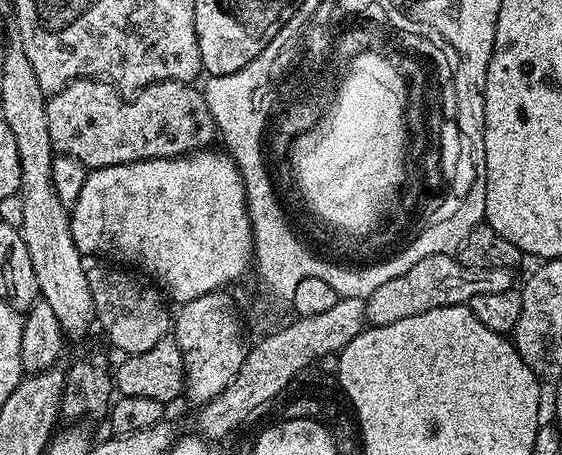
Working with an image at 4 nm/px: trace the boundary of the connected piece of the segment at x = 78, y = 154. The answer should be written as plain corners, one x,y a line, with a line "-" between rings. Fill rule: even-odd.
83,77
79,81
72,81
67,87
60,89
58,93
52,94
46,100
47,107
47,135
53,144
54,150
62,157
75,159
78,165
86,170
92,171
100,169
102,165
126,165
132,161
150,161
156,157
183,157
187,153
195,153
214,144
218,136
217,124
211,119
211,111
205,102
204,92
196,84
188,81
160,81
154,85
149,85
146,89
134,92
133,101
124,101
122,90
113,88
108,81
95,81
91,77

